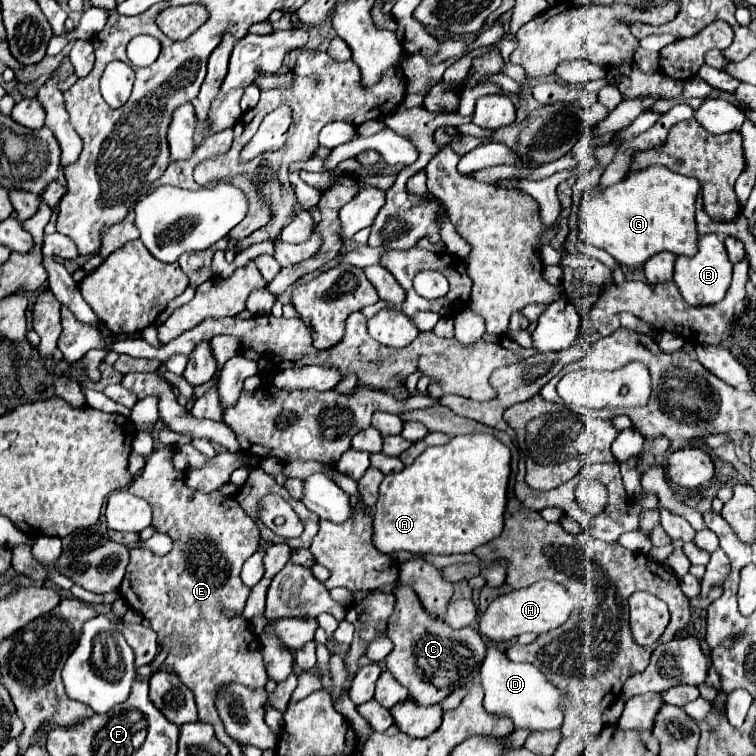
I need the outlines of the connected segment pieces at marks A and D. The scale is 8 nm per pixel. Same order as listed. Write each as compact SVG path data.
M490 434L458 436L458 438L452 438L444 446L426 448L418 456L418 460L414 460L414 464L406 466L402 472L390 472L390 474L384 476L384 480L380 484L380 490L378 490L378 500L374 504L374 534L372 534L372 544L382 554L400 552L400 550L404 550L404 552L420 552L420 554L466 554L466 552L472 552L480 544L486 544L486 542L494 540L496 536L500 536L500 532L504 528L504 516L502 514L504 514L504 508L506 508L508 476L510 476L510 450L508 450L508 446L504 446L500 440L496 440Z
M488 646L486 658L480 668L480 682L484 688L484 708L490 714L508 716L514 722L514 728L528 728L528 730L556 730L562 726L564 712L560 708L562 692L538 672L532 664L512 662L498 646Z

